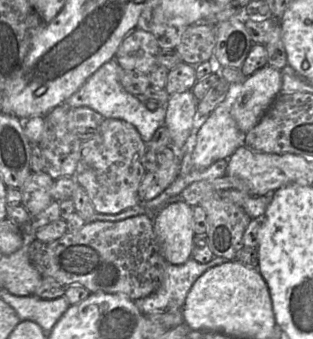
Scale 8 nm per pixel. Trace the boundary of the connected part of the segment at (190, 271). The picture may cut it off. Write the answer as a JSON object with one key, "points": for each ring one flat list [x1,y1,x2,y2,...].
{"points":[[215,256,206,264,201,264,193,258,182,265,165,262,163,279,158,289,145,298,134,300,135,304,143,314,182,310,195,281,208,269,230,260,232,259]]}

